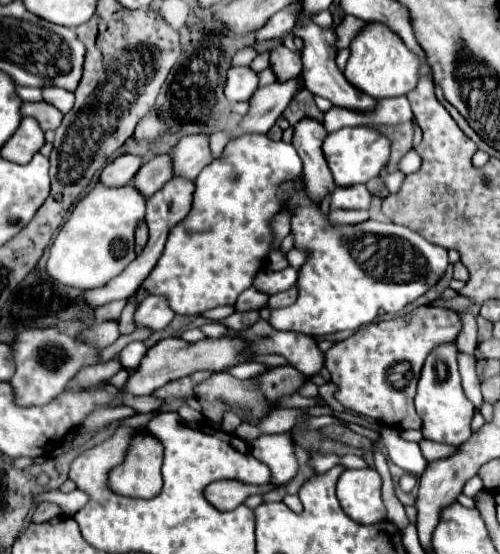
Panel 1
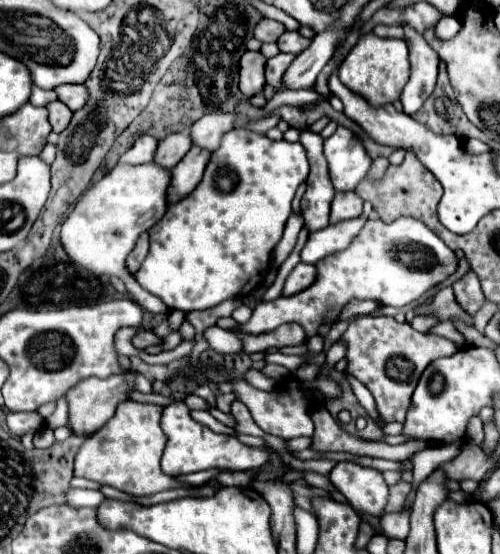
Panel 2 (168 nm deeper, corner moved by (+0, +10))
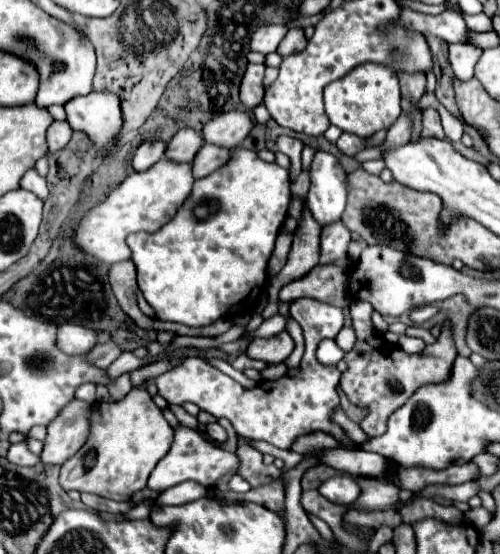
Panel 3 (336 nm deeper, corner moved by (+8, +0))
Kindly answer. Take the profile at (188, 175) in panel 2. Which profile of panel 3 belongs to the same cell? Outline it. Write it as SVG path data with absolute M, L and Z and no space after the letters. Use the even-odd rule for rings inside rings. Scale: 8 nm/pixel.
M204 144L194 158L194 178L208 176L214 170L218 170L220 166L224 166L230 160L230 152L232 150L212 146L212 144Z

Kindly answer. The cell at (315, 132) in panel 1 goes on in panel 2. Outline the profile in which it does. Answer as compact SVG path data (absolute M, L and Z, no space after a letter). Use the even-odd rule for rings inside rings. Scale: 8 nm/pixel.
M304 128L300 132L300 142L306 148L308 162L310 162L306 192L300 200L302 216L304 216L306 228L310 232L316 232L328 226L328 212L330 212L330 202L334 198L334 188L332 188L332 182L328 180L328 164L322 154L324 138L318 132Z

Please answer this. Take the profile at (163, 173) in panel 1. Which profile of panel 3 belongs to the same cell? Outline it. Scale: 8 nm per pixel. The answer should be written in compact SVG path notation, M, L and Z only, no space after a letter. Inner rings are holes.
M184 128L168 142L166 158L174 162L192 162L196 152L202 148L202 144L204 144L204 138L200 138L198 130Z

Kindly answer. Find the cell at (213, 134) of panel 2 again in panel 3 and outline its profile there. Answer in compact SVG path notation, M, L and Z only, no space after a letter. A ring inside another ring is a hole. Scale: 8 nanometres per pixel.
M230 110L210 120L202 128L202 136L210 144L216 144L222 148L236 148L236 146L242 146L250 130L252 130L252 118L246 112Z

